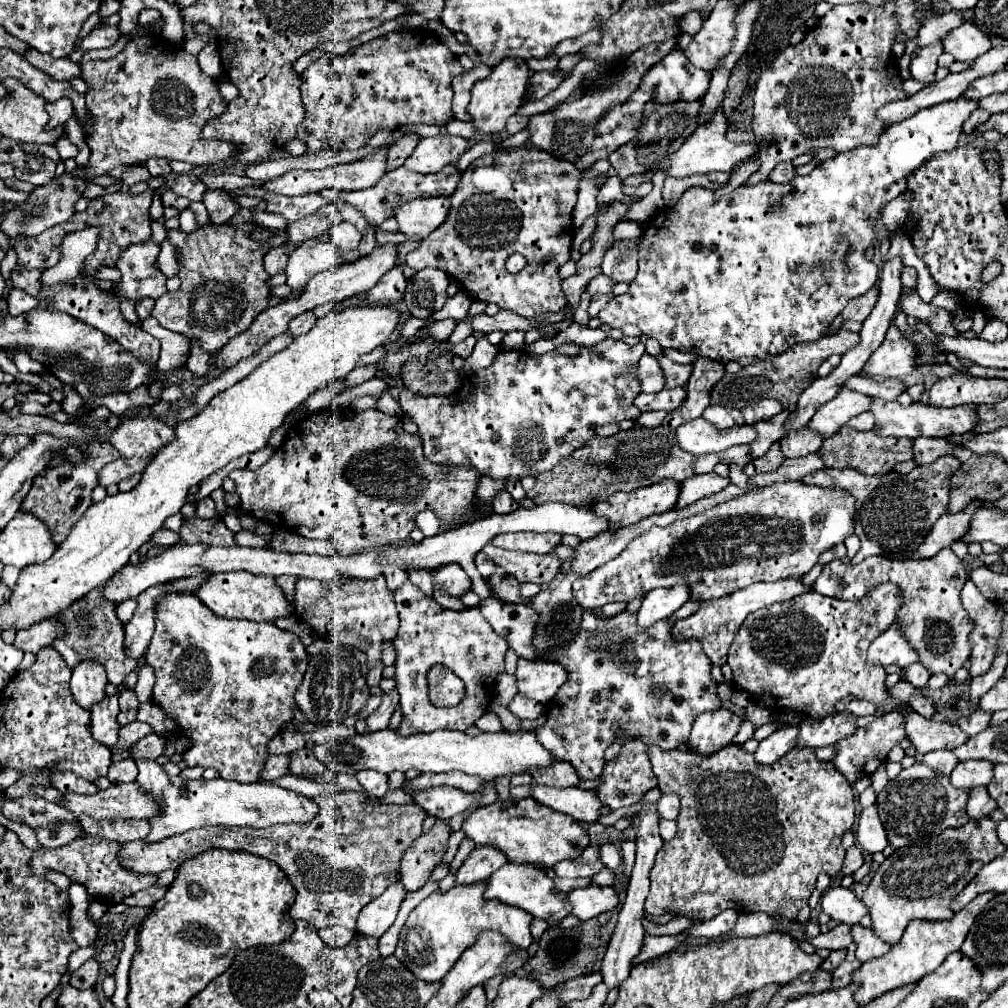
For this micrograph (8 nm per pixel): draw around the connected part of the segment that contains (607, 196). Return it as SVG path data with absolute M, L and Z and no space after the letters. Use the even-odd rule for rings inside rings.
M613 176L608 179L605 185L600 189L597 196L598 205L609 203L613 200L623 201L625 203L633 203L638 199L632 199L632 197L626 197L619 186L618 177ZM600 199L600 201L598 201Z

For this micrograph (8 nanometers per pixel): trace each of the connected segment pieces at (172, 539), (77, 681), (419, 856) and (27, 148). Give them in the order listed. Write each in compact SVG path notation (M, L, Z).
M162 527L160 531L156 531L156 535L152 535L152 539L148 543L152 543L152 547L158 547L158 545L170 547L170 545L174 545L178 541L180 541L180 537L174 531L168 531L168 529Z
M80 661L72 669L70 691L78 705L82 705L84 709L90 709L94 703L98 703L106 697L106 693L104 693L106 683L108 683L108 679L106 679L106 669L102 663Z
M438 819L428 835L420 835L412 847L404 851L398 881L406 893L414 893L426 885L434 867L442 863L450 835L452 831L448 827L448 821Z
M22 144L21 147L27 153L40 152L42 155L48 157L48 159L52 159L54 163L60 163L60 161L62 161L62 159L60 159L60 155L58 155L57 149L52 145Z

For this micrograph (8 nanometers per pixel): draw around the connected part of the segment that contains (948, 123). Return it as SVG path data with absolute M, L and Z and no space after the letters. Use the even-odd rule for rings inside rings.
M964 95L960 99L954 99L954 101L938 103L936 107L928 107L924 111L918 111L910 119L904 119L900 123L892 123L884 131L884 135L880 137L878 145L874 145L874 147L856 147L852 151L838 153L834 159L820 163L810 175L796 177L794 181L790 181L786 185L776 185L772 181L762 181L754 187L738 187L732 193L724 195L718 203L712 203L712 191L706 191L704 187L690 187L678 201L680 209L674 207L674 211L676 211L674 217L670 217L668 213L662 213L656 219L652 219L650 223L646 223L644 237L638 243L638 251L640 251L638 275L630 283L628 295L614 297L600 311L600 315L598 315L600 321L606 323L608 327L614 327L614 329L622 329L624 325L632 323L632 325L638 325L644 335L648 335L652 339L658 339L664 349L676 349L676 351L682 351L682 353L696 353L700 357L720 361L720 363L736 361L742 367L746 367L748 363L754 363L756 359L768 359L770 355L778 355L780 351L788 351L788 347L794 347L796 343L806 343L806 341L820 339L824 329L834 321L834 317L838 313L842 313L842 309L846 307L846 303L850 299L864 295L868 289L872 289L876 285L876 279L878 279L876 265L864 257L864 251L870 245L876 243L876 231L874 231L874 227L870 227L870 221L878 221L880 207L884 207L884 203L892 201L894 197L898 197L904 191L906 177L912 171L916 171L916 167L926 163L932 155L936 155L940 151L952 151L958 145L962 125L970 117L970 113L976 111L976 109L978 109L978 101L964 99Z

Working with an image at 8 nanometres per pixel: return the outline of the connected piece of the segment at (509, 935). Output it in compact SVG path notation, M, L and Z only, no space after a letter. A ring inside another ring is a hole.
M486 881L470 883L470 885L454 885L446 893L434 893L424 899L408 917L406 925L400 931L396 957L422 981L440 981L452 965L460 959L460 955L476 943L480 931L494 929L500 931L512 945L526 949L532 943L530 923L532 915L522 909L504 905L500 901L484 899Z

